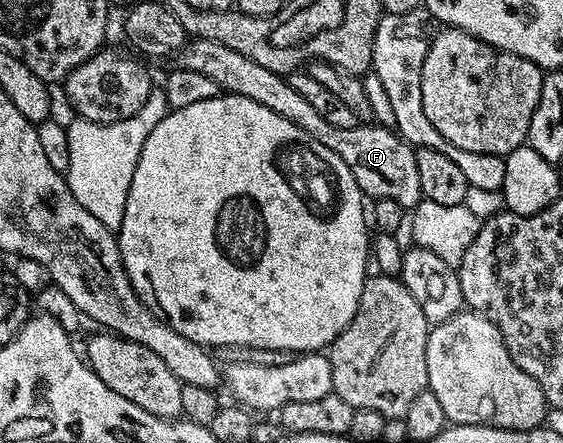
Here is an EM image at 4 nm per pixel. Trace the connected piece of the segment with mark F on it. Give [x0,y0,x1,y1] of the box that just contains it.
[176,38,423,212]

